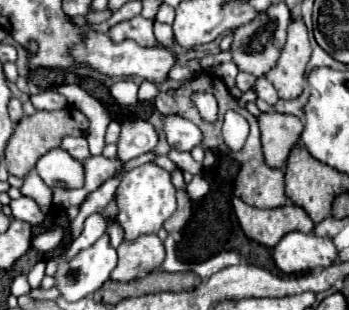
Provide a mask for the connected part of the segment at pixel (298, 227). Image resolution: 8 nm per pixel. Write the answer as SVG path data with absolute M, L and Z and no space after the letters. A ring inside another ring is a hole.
M234 197L232 207L246 237L266 247L274 247L290 231L312 233L314 229L314 223L306 211L292 203L276 209L258 209Z

